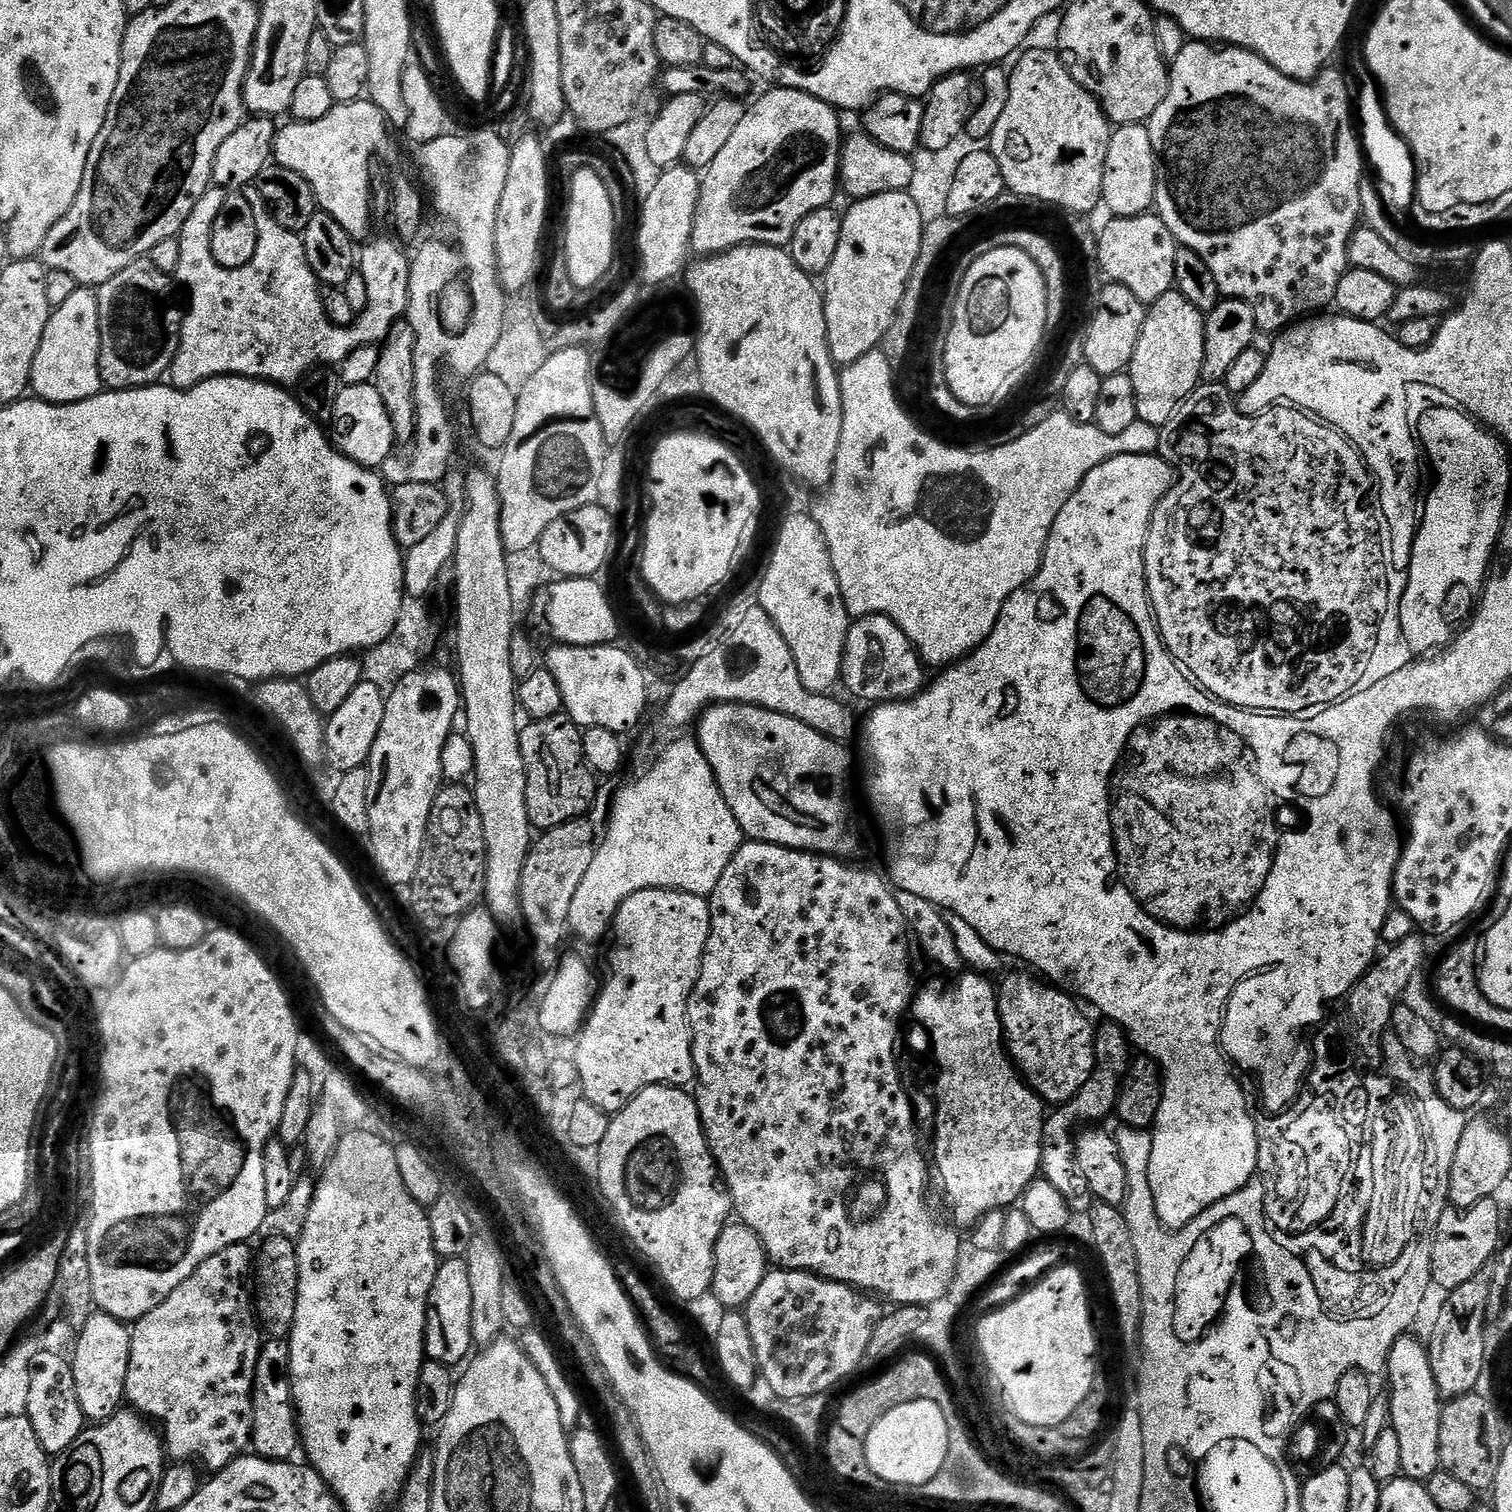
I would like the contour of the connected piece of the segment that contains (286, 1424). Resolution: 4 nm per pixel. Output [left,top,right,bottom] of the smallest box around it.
[251,1339,301,1461]

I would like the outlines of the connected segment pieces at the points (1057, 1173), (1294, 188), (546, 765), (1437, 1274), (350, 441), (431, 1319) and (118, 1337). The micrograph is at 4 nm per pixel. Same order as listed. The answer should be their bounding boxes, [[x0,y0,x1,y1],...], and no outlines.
[[1040,1022,1130,1214],[1146,42,1363,334],[520,715,597,830],[1432,1198,1501,1293],[331,383,398,469],[424,1258,473,1366],[70,1310,132,1422]]

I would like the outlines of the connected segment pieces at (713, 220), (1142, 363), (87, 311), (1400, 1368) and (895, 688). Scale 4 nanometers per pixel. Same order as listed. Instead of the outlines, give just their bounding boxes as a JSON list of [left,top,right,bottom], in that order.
[[691,87,842,257],[1126,290,1205,429],[31,286,104,404],[1387,1334,1445,1482],[842,616,926,702]]

